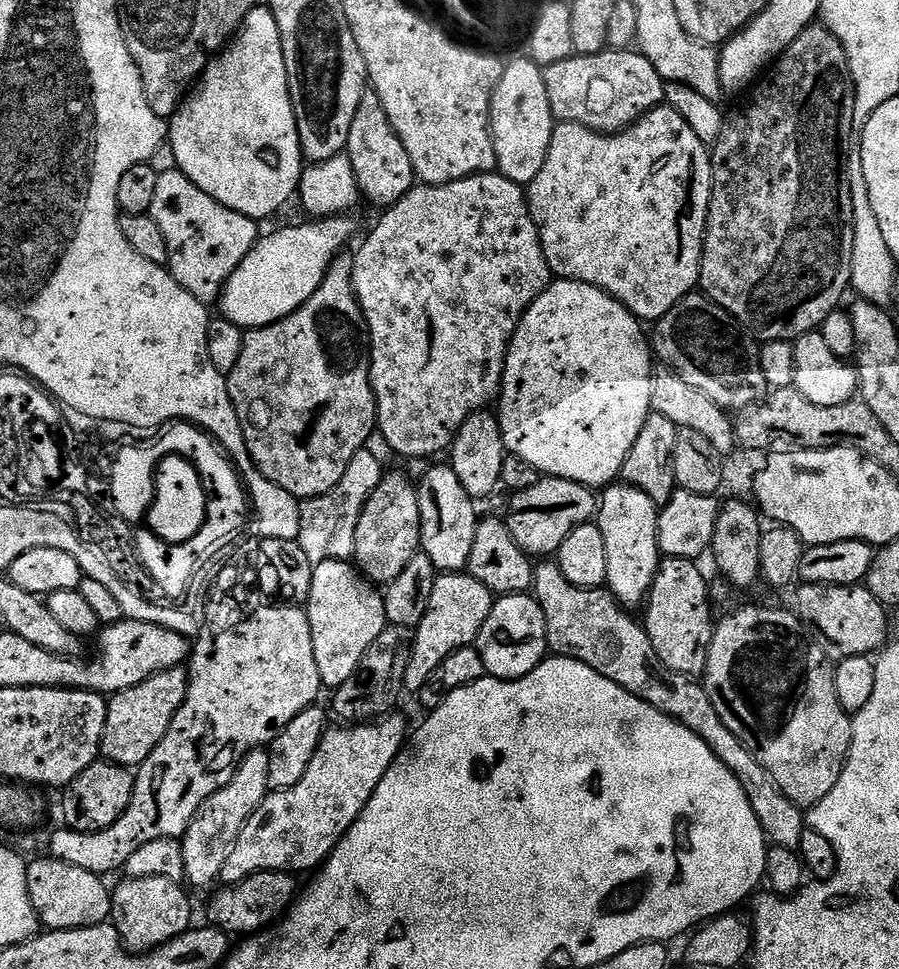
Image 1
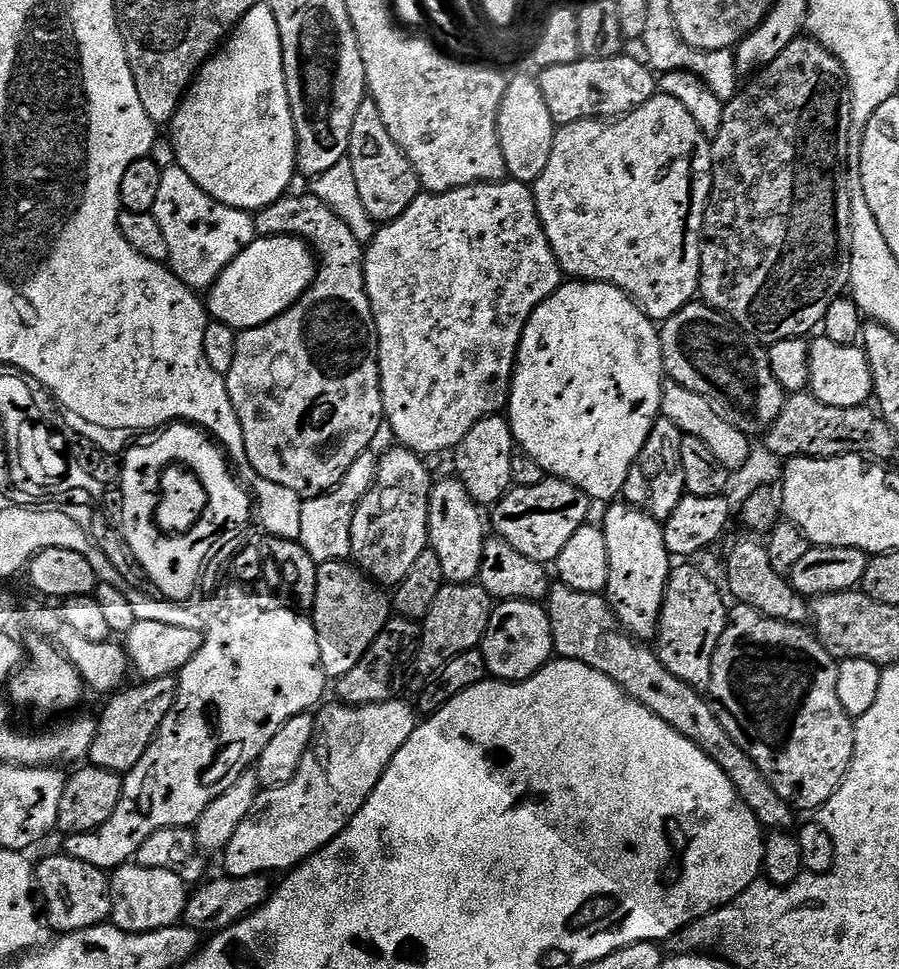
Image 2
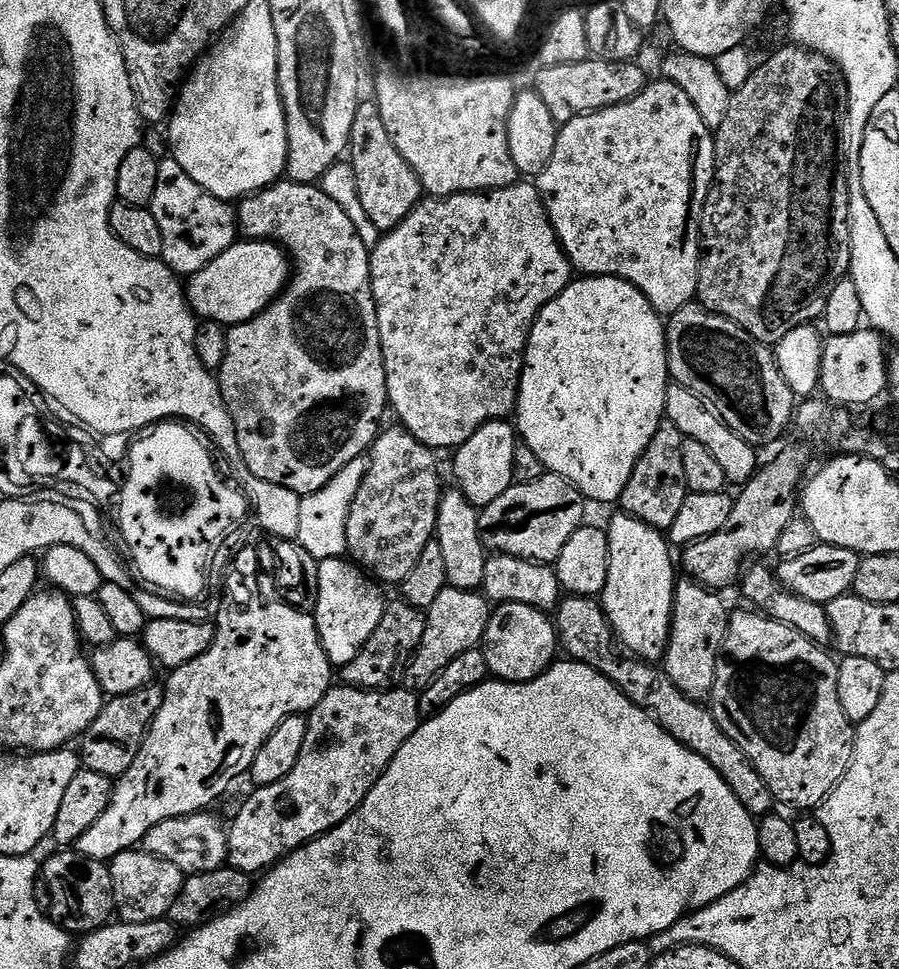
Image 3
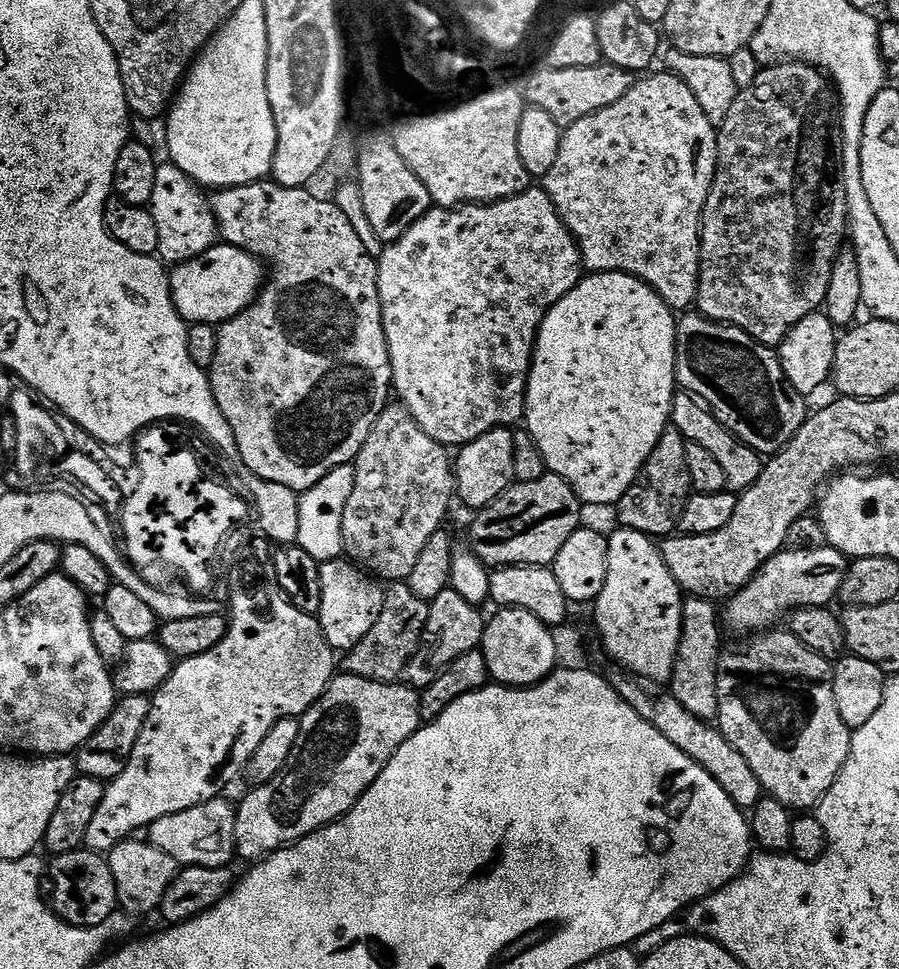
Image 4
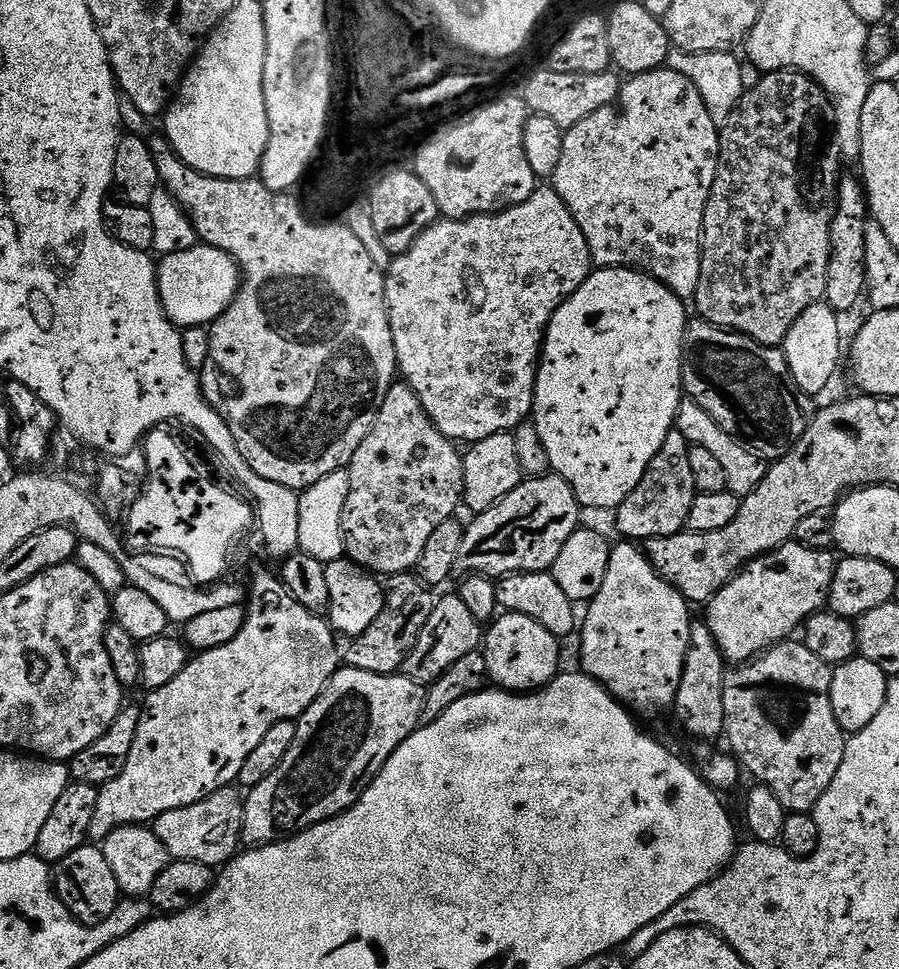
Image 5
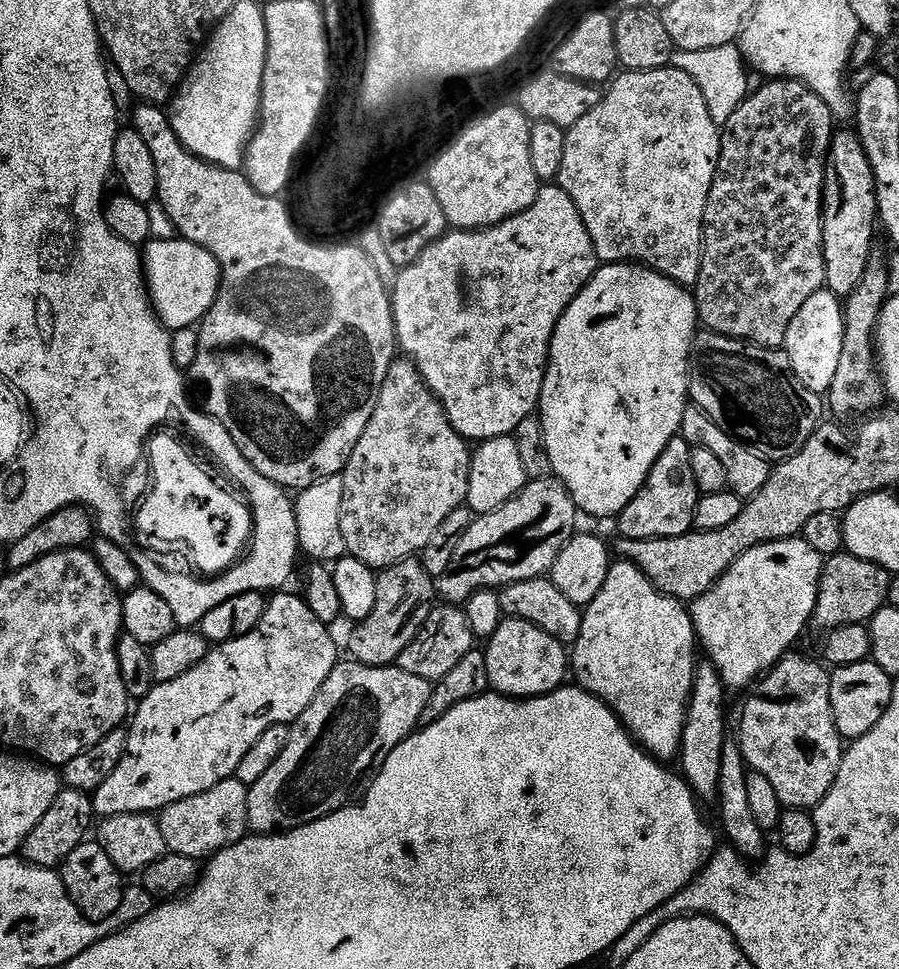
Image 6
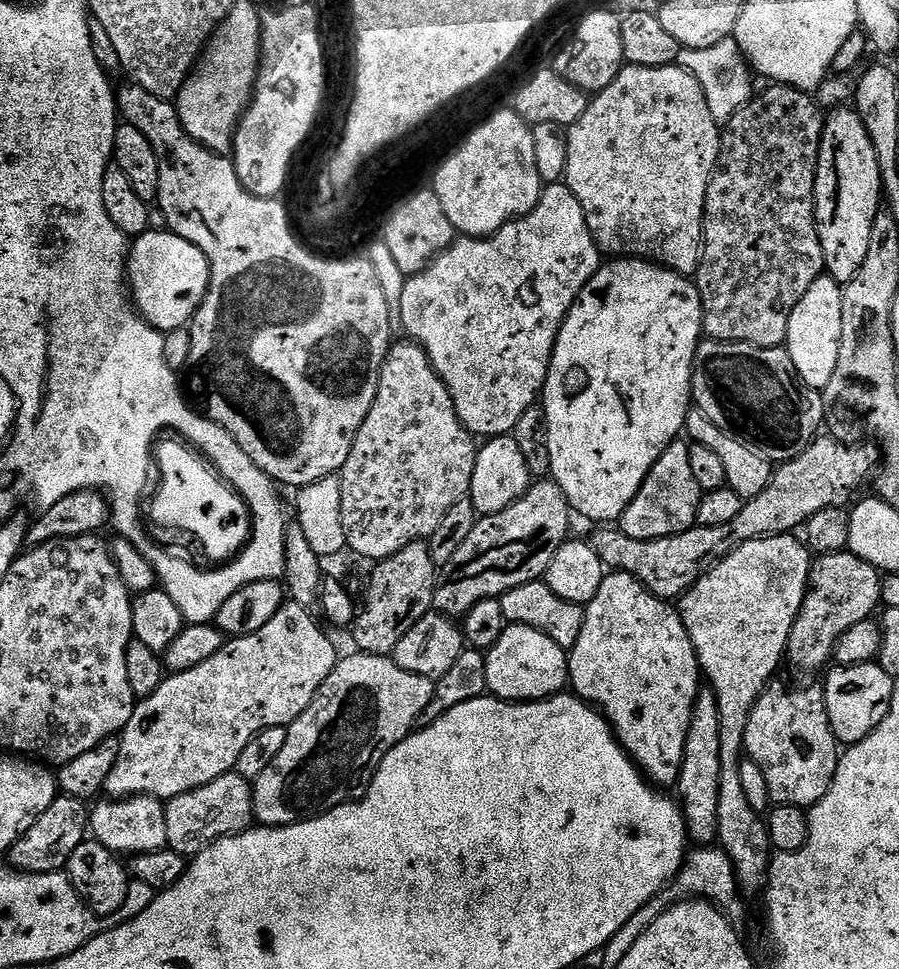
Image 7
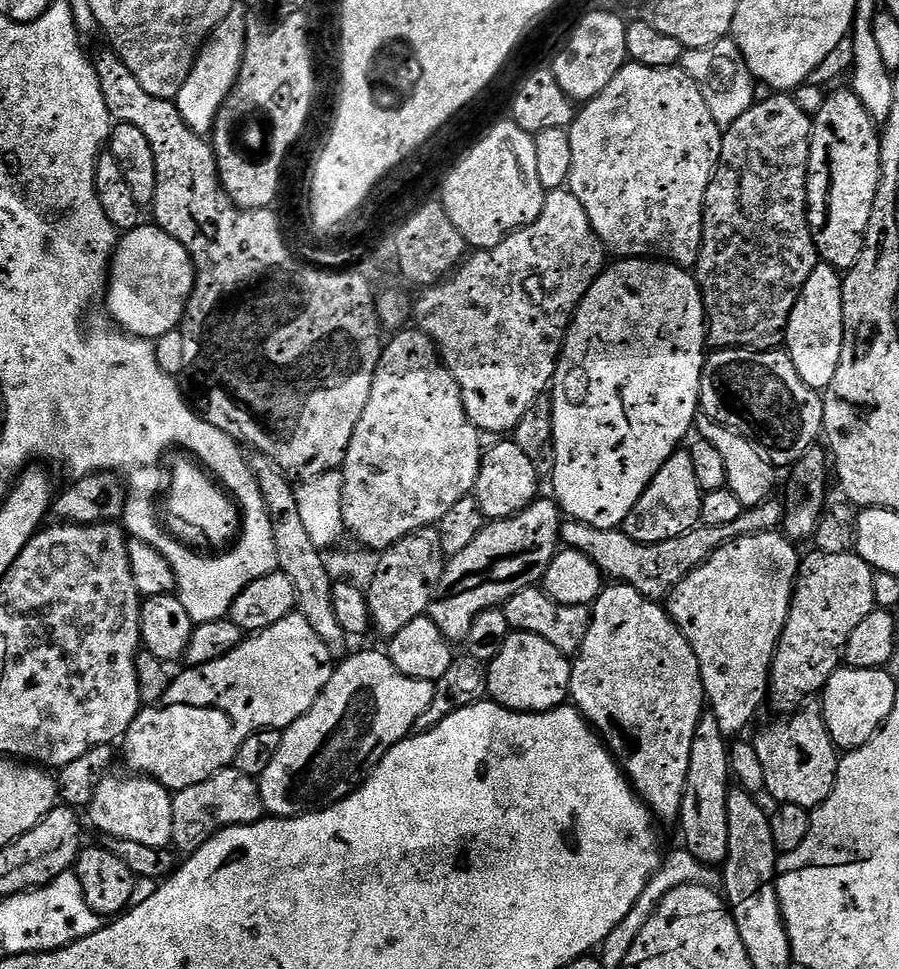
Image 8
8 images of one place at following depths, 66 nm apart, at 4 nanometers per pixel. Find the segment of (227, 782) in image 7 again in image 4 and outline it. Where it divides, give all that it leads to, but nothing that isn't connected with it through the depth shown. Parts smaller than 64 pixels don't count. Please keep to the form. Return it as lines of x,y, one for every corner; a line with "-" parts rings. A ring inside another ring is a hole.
217,798
190,806
190,810
178,810
178,814
166,814
166,818
158,818
158,822
147,828
146,839
149,844
158,846
162,854
170,854
177,865
185,868
223,868
231,865
236,856
236,808
228,805
224,798

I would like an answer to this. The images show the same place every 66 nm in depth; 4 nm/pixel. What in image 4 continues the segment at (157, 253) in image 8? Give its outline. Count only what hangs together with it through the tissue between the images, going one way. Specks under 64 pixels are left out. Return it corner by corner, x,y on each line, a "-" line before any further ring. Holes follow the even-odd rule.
216,242
201,256
171,269
172,297
174,306
189,325
215,324
234,319
256,298
262,287
266,272
261,261
236,248
233,244

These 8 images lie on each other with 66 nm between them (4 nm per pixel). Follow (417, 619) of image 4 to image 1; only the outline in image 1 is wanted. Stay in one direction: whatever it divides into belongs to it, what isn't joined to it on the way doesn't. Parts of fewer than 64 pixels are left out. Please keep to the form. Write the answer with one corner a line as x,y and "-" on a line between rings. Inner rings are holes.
386,626
378,638
374,638
374,646
366,650
358,670
342,686
331,693
331,711
341,716
344,722
372,722
383,718
393,711
400,696
405,695
404,679
406,666
410,666
412,653
413,629
402,626

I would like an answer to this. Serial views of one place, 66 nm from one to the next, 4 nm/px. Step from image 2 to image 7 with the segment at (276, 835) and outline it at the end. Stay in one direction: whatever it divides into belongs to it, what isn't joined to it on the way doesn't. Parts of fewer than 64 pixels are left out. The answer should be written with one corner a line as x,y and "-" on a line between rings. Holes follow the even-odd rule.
361,651
355,655
345,660
344,657
337,659
334,670
326,682
322,682
310,706
306,706
304,713
287,725
286,742
278,758
274,758
274,762
270,762
270,766
254,781
254,816
261,825
296,824
349,803
353,799
352,792
363,793
371,784
386,754
412,735
420,724
422,710
426,710
430,698
434,698
436,681
402,670
391,656
372,656

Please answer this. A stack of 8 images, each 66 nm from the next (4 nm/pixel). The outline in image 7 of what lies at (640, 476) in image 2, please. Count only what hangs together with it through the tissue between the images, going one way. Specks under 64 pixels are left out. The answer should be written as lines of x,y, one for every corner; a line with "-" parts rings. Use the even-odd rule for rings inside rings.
680,438
673,440
672,445
658,458
658,462
654,462
638,494
620,516
618,527
630,538
639,540
670,538
674,534
682,534
697,527
696,515
702,493
690,467
688,444
682,441

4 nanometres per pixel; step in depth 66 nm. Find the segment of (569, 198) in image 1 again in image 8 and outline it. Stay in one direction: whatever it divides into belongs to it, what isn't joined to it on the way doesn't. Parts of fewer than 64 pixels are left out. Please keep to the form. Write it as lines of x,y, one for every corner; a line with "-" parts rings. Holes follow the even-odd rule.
629,62
614,74
602,94
577,111
568,129
570,172
566,187
582,202
597,241
611,255
613,252
613,257
663,258
679,268
695,269
704,233
704,199
720,161
721,135
702,90
683,68
651,68

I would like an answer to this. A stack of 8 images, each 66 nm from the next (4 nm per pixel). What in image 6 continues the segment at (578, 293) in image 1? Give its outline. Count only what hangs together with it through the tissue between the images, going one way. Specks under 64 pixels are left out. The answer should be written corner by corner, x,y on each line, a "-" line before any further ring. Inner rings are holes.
604,264
597,267
590,282
570,302
570,306
562,314
552,332
552,341
548,351
548,369
544,372
544,385
540,395
538,415
542,422
542,430
546,438
546,450
550,454
552,471
555,479
564,485
564,489
572,496
577,509
588,516
619,517
625,506
642,490
654,462
666,450
669,442
680,430
682,414
689,407
688,394
688,355
692,349
692,340
698,331
696,314
696,297
685,285
674,282
653,268
645,268
643,264

